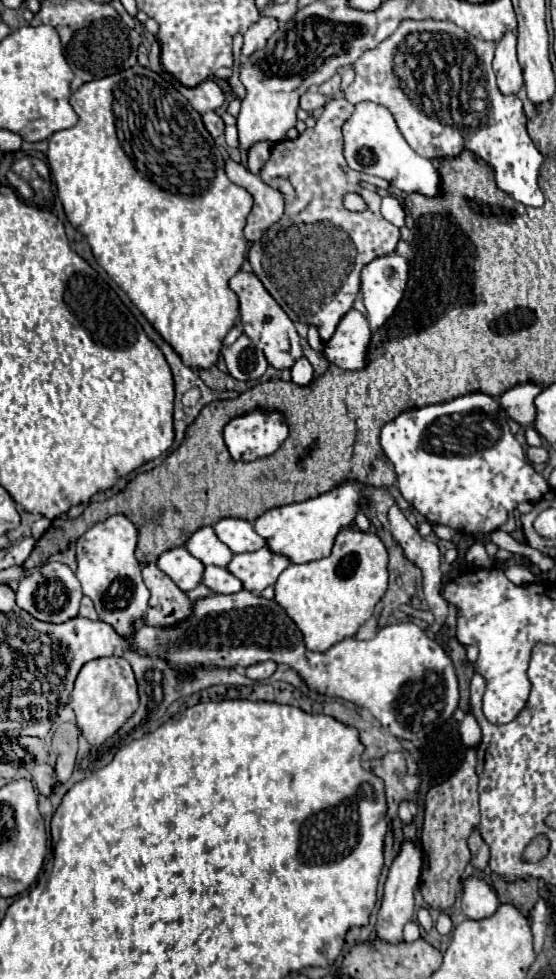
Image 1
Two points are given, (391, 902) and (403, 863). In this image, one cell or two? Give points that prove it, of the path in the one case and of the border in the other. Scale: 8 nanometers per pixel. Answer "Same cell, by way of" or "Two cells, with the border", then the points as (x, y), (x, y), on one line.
Same cell, by way of (395, 905), (401, 890)

